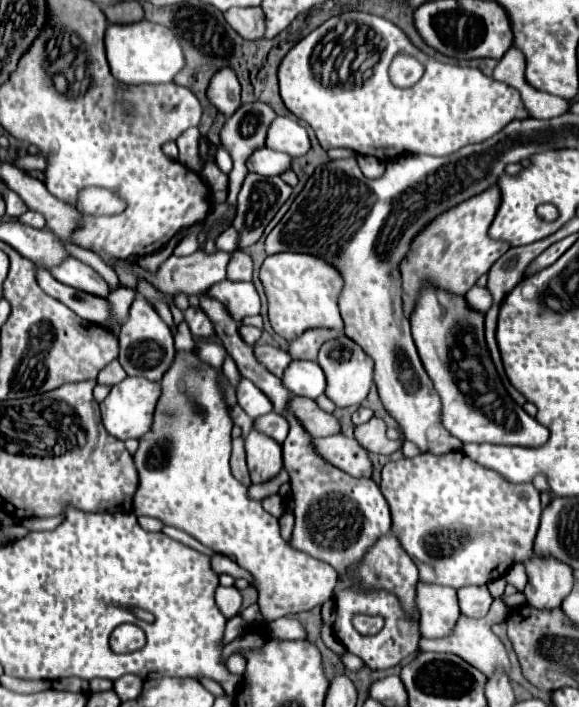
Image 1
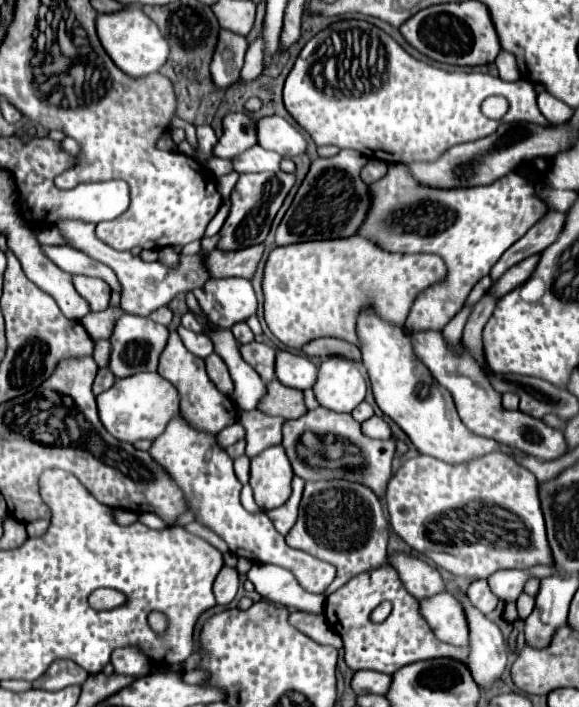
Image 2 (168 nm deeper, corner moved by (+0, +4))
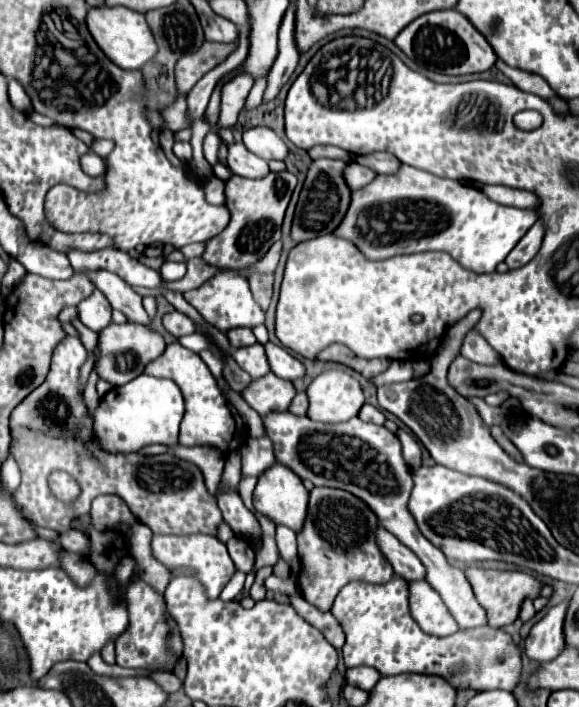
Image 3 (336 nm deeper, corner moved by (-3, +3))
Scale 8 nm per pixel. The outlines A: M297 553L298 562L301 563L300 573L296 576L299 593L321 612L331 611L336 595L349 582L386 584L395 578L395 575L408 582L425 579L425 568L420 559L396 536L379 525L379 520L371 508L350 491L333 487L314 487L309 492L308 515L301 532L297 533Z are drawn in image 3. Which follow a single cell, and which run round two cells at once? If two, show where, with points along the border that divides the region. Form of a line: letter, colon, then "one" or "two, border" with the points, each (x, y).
A: two, border (379, 525), (375, 528), (374, 532), (375, 543), (395, 574)

